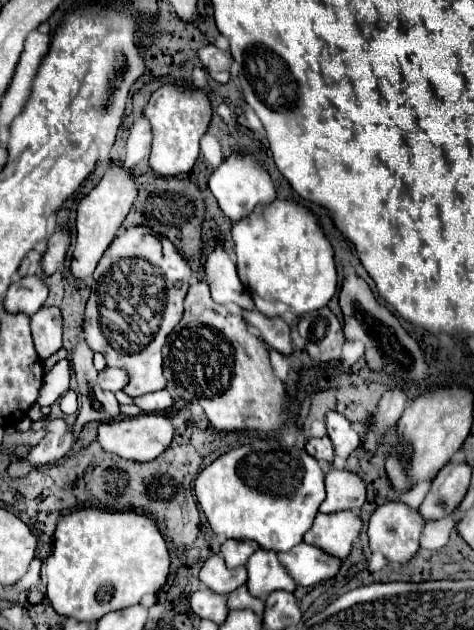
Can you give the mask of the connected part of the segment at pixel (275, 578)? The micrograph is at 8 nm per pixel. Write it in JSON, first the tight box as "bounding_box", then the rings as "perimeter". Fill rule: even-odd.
{"bounding_box":[247,548,295,596],"perimeter":[[[259,548],[247,562],[247,586],[251,590],[253,596],[265,596],[271,594],[275,590],[285,590],[285,592],[293,592],[295,590],[295,582],[293,578],[285,572],[285,568],[281,568],[277,554]],[[251,580],[255,580],[257,584],[251,584]]]}

